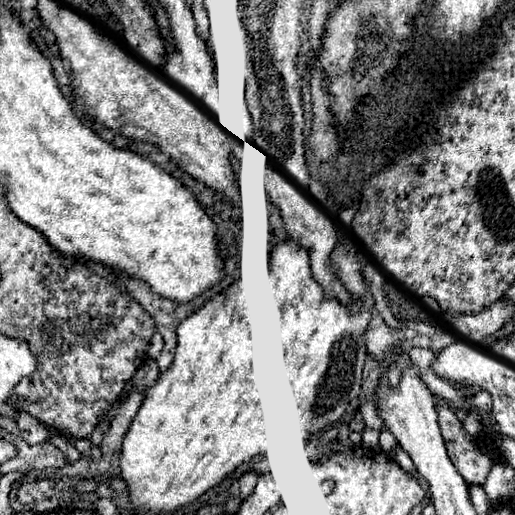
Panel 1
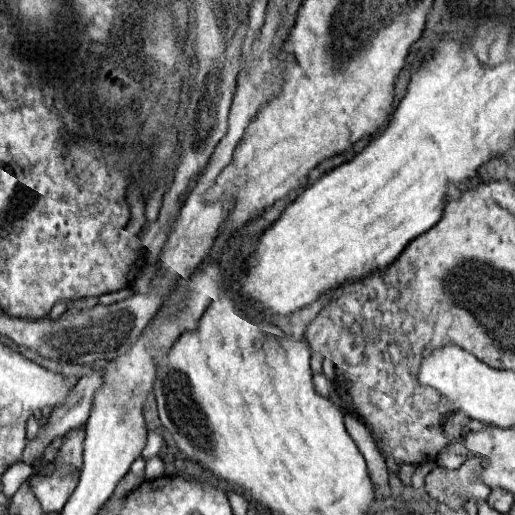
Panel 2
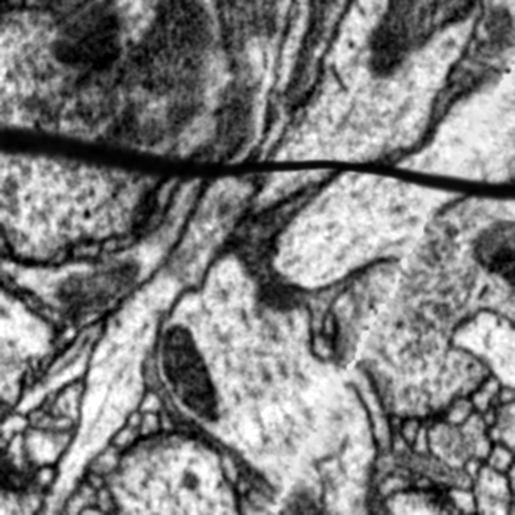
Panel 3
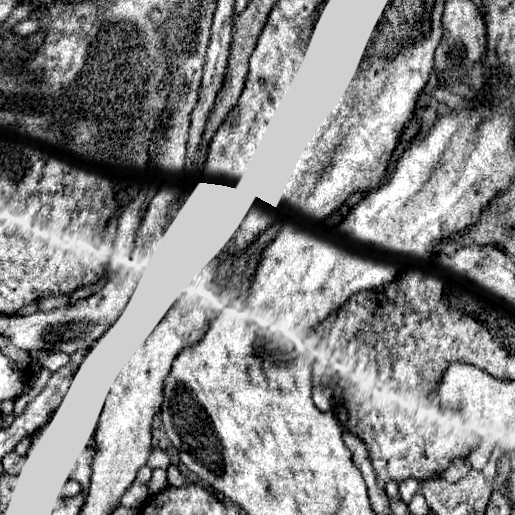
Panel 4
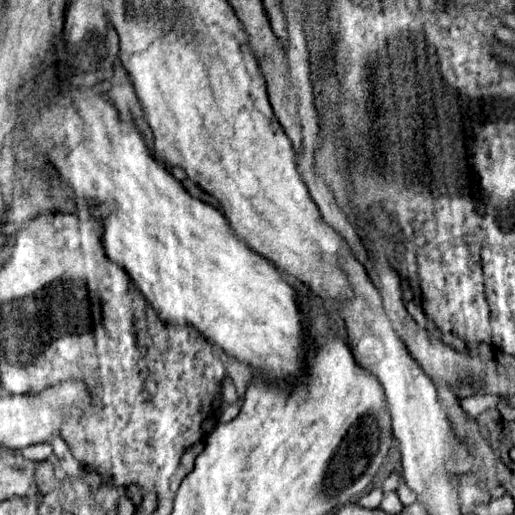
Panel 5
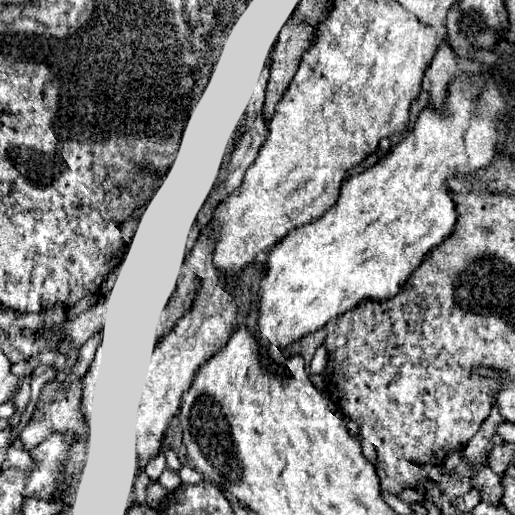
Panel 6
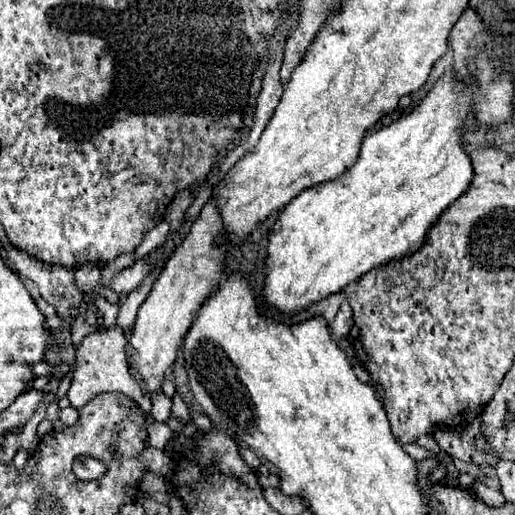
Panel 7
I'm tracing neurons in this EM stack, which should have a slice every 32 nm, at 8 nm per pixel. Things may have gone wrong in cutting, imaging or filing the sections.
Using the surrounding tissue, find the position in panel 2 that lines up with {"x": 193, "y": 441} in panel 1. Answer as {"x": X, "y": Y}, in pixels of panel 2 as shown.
{"x": 295, "y": 463}

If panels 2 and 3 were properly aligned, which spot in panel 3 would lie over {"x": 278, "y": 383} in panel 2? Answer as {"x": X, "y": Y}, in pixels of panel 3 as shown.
{"x": 278, "y": 342}

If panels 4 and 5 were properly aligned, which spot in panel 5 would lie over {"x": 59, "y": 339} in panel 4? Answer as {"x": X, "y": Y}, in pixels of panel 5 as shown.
{"x": 471, "y": 384}

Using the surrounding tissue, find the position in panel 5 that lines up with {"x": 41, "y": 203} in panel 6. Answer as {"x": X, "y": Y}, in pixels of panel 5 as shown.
{"x": 505, "y": 246}

